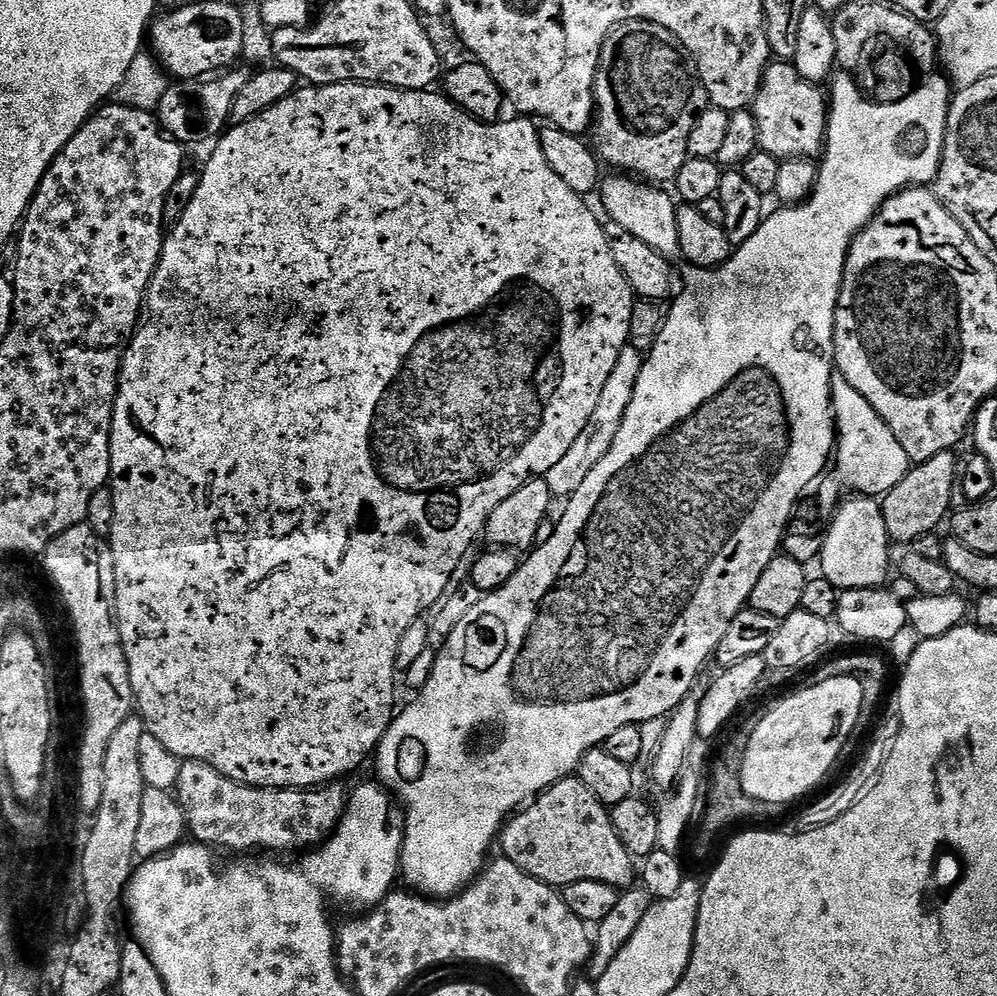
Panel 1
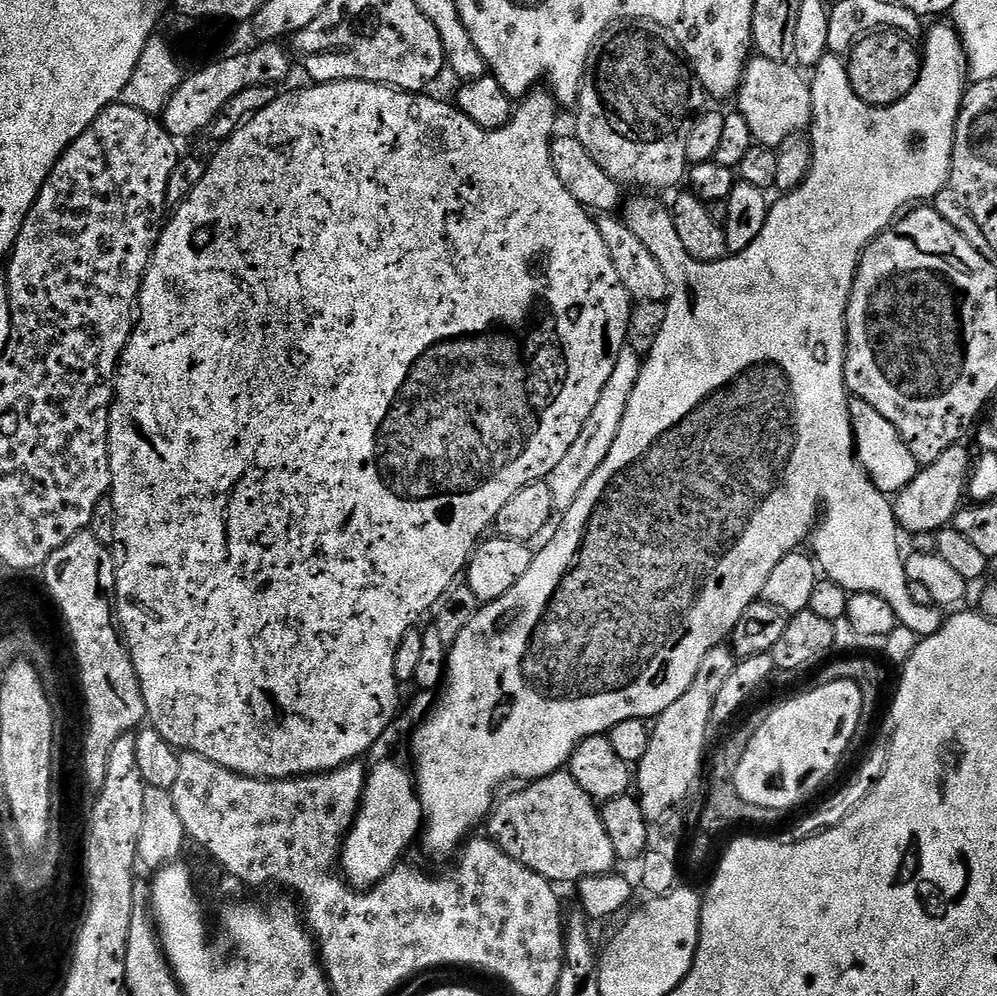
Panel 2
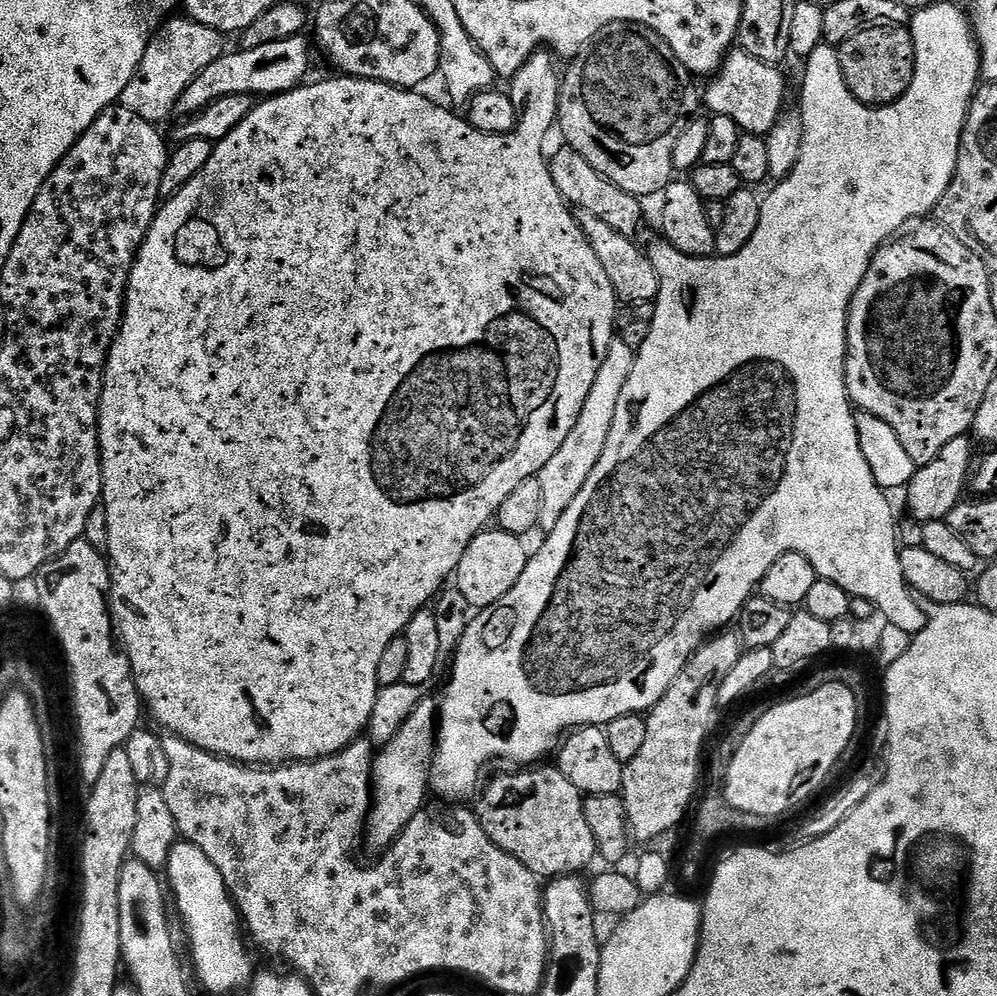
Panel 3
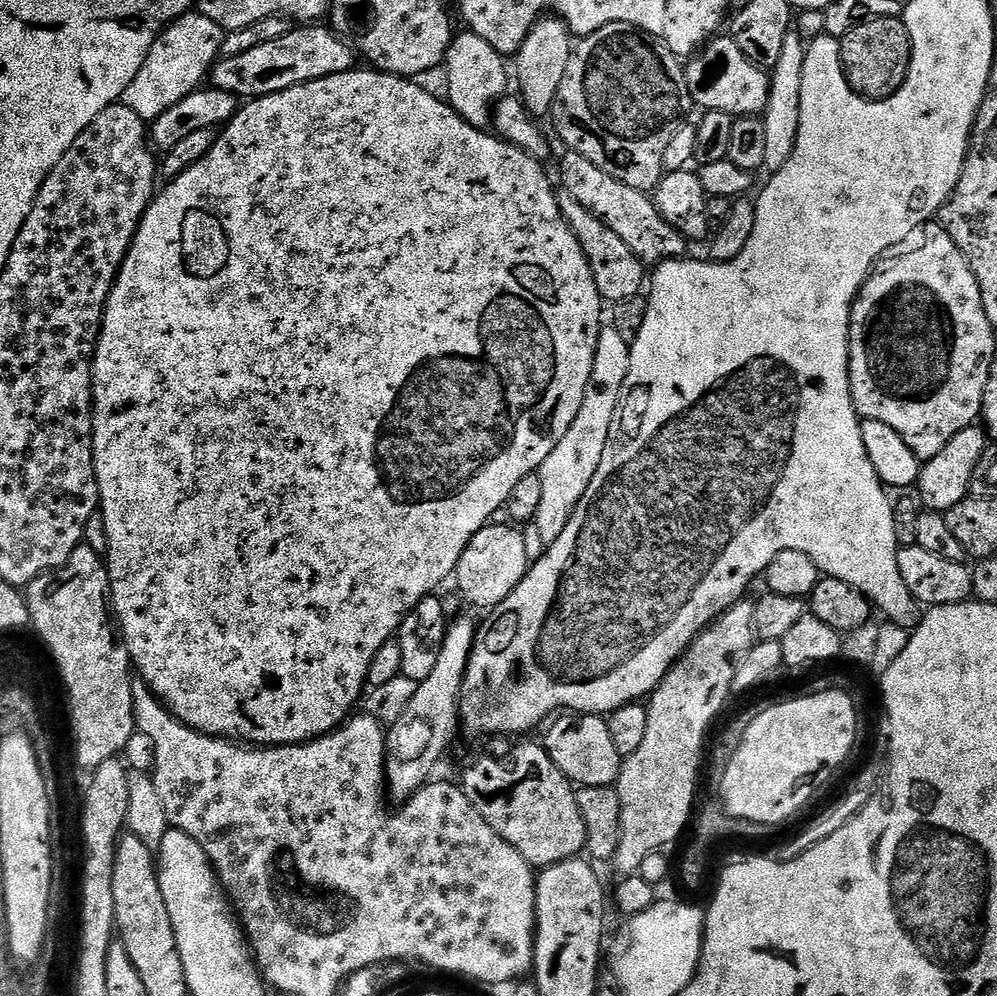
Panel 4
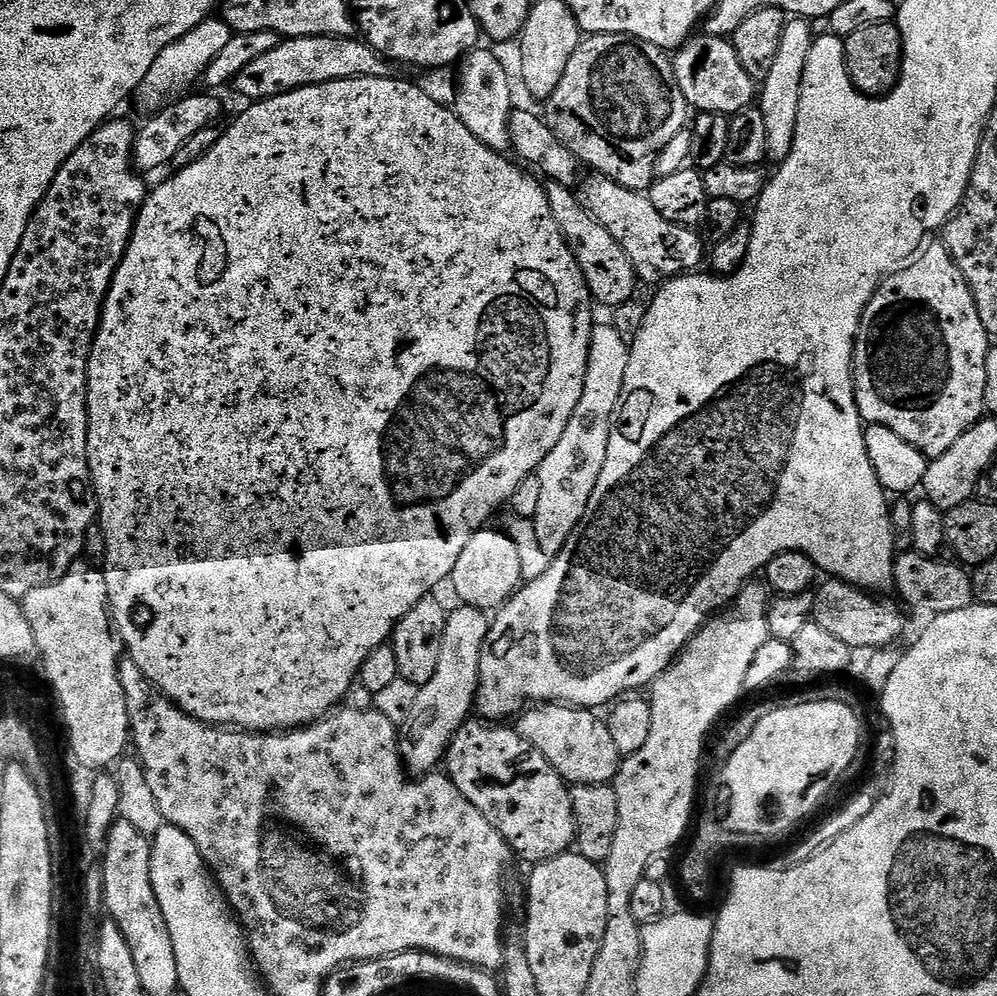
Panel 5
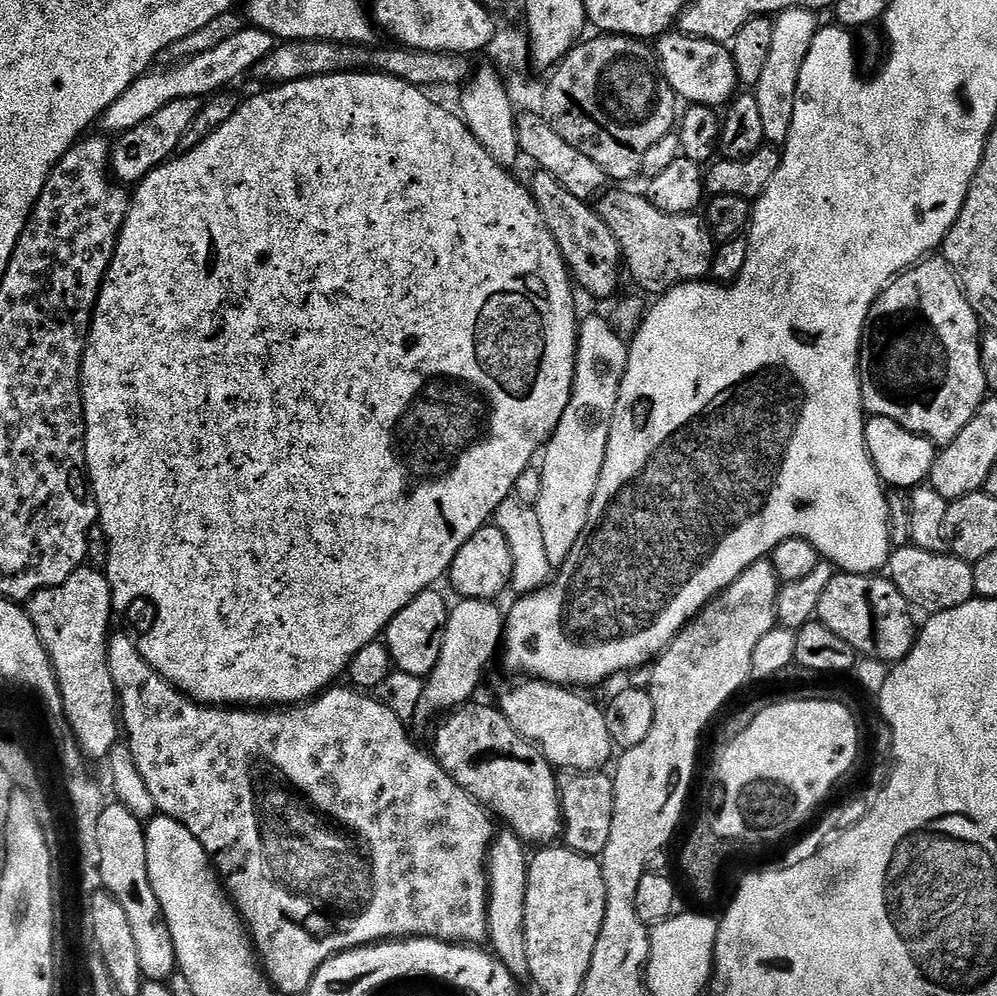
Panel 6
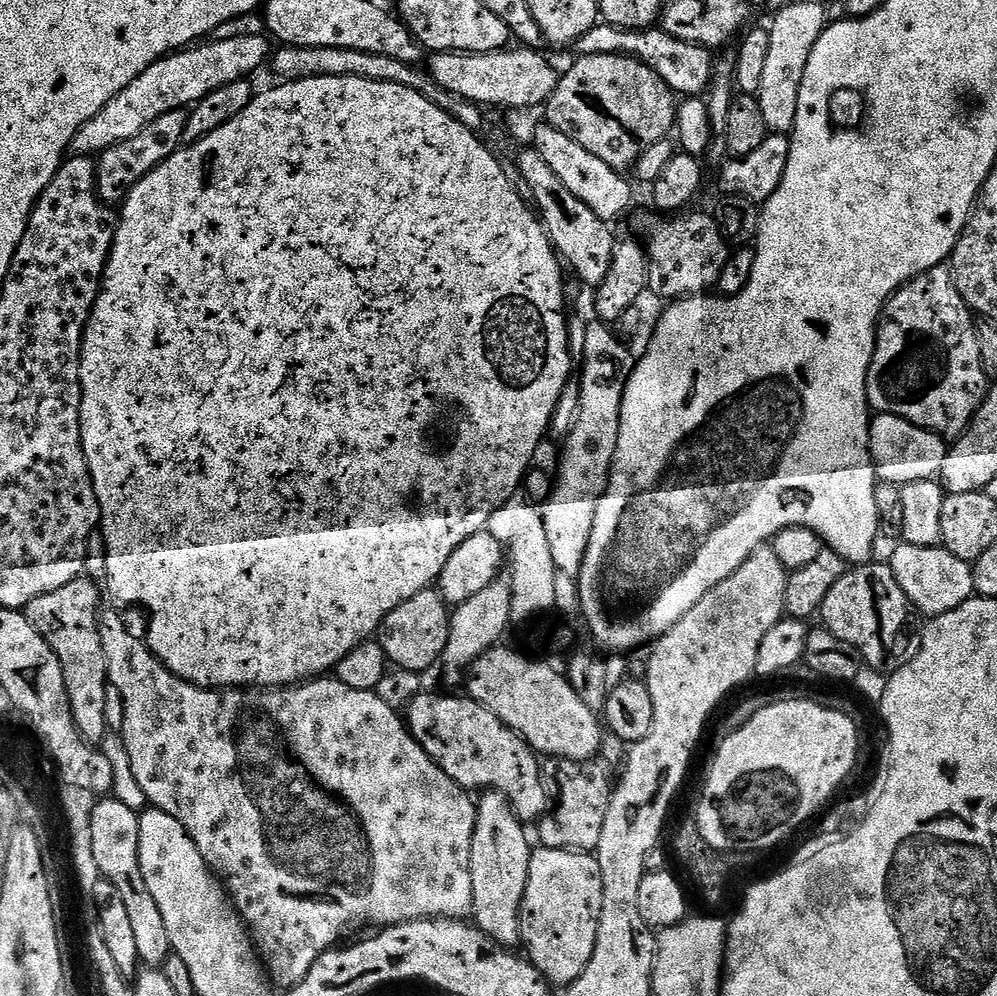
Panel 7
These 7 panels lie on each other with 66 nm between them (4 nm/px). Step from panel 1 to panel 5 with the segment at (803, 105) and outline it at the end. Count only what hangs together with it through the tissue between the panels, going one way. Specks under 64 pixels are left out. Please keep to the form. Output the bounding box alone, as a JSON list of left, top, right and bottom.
[672,34,757,117]

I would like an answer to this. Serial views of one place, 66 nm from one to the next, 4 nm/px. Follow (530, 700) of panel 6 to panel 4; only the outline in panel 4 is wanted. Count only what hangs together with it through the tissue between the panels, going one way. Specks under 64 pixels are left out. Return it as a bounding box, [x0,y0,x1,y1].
[542,714,622,788]

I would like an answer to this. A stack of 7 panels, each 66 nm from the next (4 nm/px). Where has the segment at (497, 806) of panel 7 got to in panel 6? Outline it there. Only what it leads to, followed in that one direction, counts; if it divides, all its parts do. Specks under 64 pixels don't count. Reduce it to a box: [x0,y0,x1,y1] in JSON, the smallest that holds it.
[486,830,530,978]

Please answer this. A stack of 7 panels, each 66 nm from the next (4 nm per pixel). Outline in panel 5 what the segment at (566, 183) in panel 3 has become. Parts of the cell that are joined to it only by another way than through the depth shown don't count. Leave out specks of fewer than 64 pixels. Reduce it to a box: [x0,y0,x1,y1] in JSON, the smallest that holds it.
[578,174,706,286]

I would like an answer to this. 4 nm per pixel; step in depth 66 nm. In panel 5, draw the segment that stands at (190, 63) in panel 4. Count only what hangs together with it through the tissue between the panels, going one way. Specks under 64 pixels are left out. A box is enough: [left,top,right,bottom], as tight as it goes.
[134,18,234,113]

